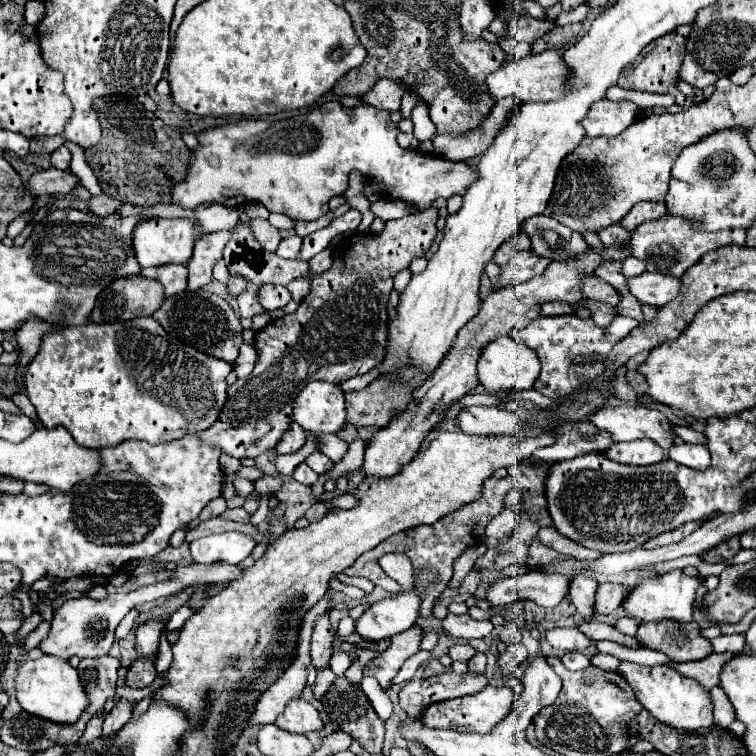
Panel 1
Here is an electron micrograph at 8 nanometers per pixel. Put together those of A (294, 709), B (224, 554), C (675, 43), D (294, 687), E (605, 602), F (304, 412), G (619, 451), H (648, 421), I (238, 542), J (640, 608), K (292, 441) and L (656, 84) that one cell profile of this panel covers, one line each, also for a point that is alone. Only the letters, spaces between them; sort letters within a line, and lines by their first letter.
A
B I
C L
D
E
F
G
H
J
K

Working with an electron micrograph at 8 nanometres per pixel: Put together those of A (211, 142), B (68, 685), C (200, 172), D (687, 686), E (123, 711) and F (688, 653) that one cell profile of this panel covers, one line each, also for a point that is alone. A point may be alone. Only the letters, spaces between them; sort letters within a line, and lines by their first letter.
A C
B
D
E
F

